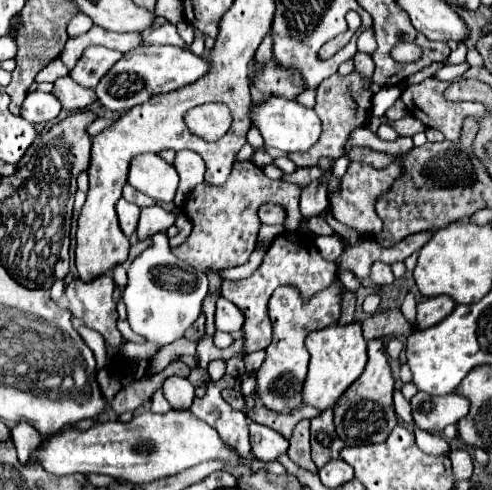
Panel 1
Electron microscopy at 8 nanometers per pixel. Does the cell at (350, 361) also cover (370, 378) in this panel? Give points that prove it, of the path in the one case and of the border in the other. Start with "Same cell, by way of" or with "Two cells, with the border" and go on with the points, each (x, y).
Two cells, with the border (332, 408), (339, 400), (339, 397), (349, 388), (349, 385), (356, 381), (361, 376), (361, 373), (363, 373), (368, 361), (368, 345), (366, 340)

